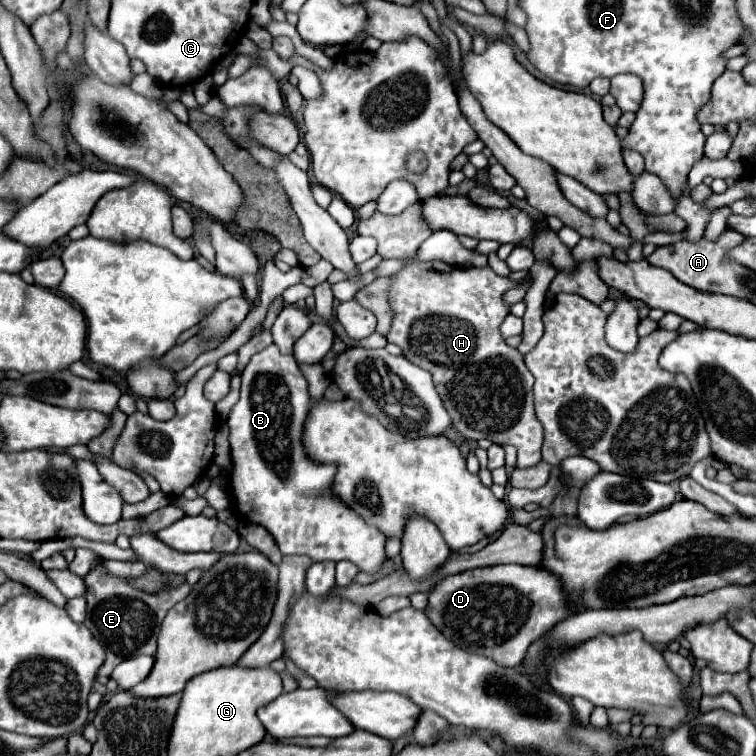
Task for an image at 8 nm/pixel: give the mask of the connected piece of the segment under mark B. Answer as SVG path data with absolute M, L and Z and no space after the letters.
M275 344L257 352L241 374L241 398L229 414L229 442L231 442L231 490L241 518L255 522L271 532L279 550L297 556L309 556L313 562L353 562L359 572L379 574L387 562L385 536L375 528L365 524L353 510L339 502L331 494L331 482L335 476L335 466L317 464L305 456L303 450L303 422L311 408L311 396L307 390L307 380L301 374L297 362L289 354L281 354Z

